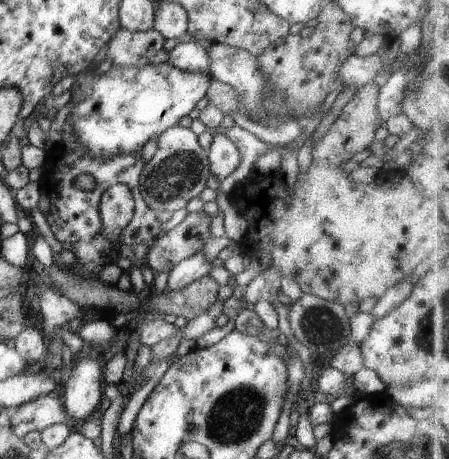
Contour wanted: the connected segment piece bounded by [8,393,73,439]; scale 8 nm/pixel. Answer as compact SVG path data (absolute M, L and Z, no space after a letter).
M56 393L38 396L30 402L16 406L16 412L8 417L8 425L12 432L23 439L32 430L44 430L52 424L72 424L72 416L68 414L64 402L58 400Z

